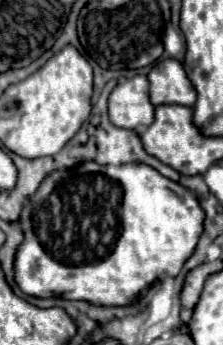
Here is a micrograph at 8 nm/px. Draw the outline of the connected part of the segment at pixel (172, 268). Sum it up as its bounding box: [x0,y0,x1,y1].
[16,162,206,306]

